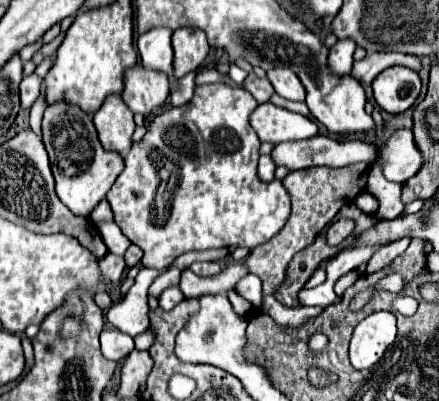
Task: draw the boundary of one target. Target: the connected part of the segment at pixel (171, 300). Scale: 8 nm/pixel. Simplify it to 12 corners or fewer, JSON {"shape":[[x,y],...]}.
{"shape":[[179,286],[159,296],[163,310],[173,310],[185,296]]}

